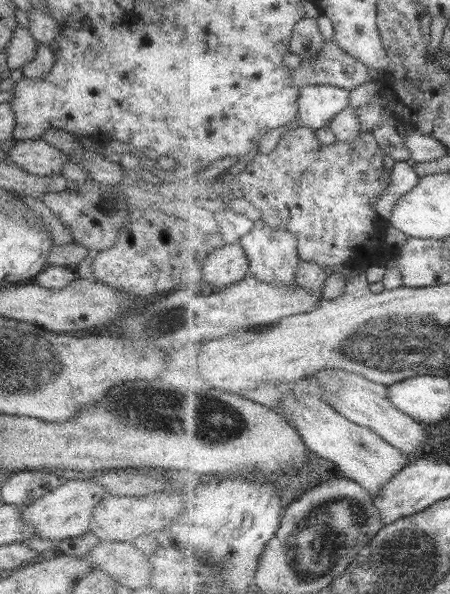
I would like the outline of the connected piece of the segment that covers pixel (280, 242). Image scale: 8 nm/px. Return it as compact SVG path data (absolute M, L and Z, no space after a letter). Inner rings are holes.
M261 219L255 222L254 228L241 237L239 242L248 255L250 274L255 279L265 283L277 283L281 287L297 287L297 269L302 259L298 252L297 236L292 231L269 225Z

